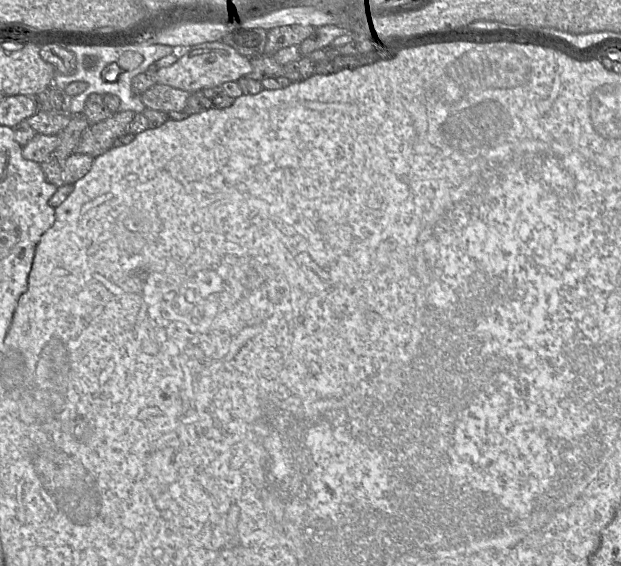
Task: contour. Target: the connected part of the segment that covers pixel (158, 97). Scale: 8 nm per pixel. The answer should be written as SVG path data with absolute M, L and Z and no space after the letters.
M156 83L141 94L141 99L146 107L169 113L184 111L189 95L185 90Z

